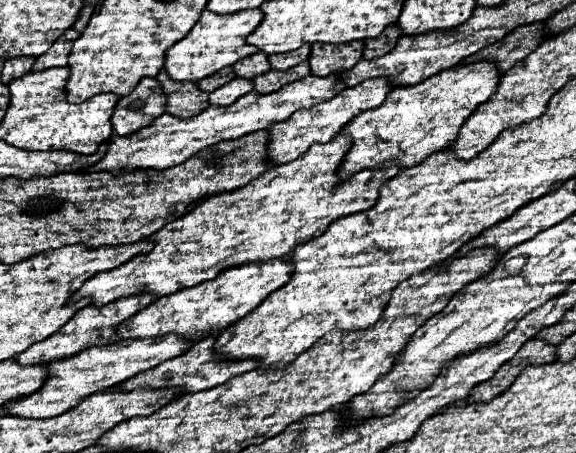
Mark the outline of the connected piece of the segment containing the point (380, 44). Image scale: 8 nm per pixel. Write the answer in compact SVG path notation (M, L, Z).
M393 24L393 26L389 26L389 28L379 36L379 38L365 40L363 58L377 58L377 56L387 54L387 52L395 46L395 42L397 42L397 38L399 38L401 34L403 34L401 28L399 28L397 24Z

